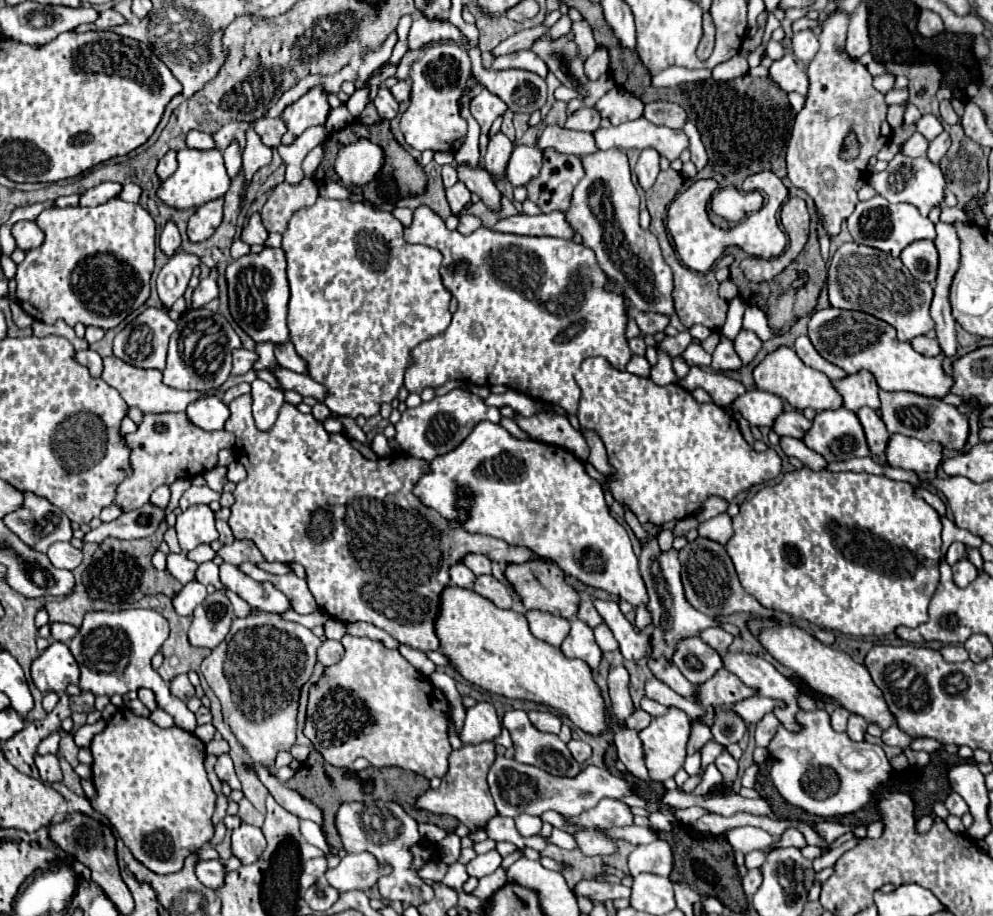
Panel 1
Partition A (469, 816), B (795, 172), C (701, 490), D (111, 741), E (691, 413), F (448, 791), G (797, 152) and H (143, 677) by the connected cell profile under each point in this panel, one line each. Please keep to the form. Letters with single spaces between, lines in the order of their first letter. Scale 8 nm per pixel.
A F
B G
C E
D
H

